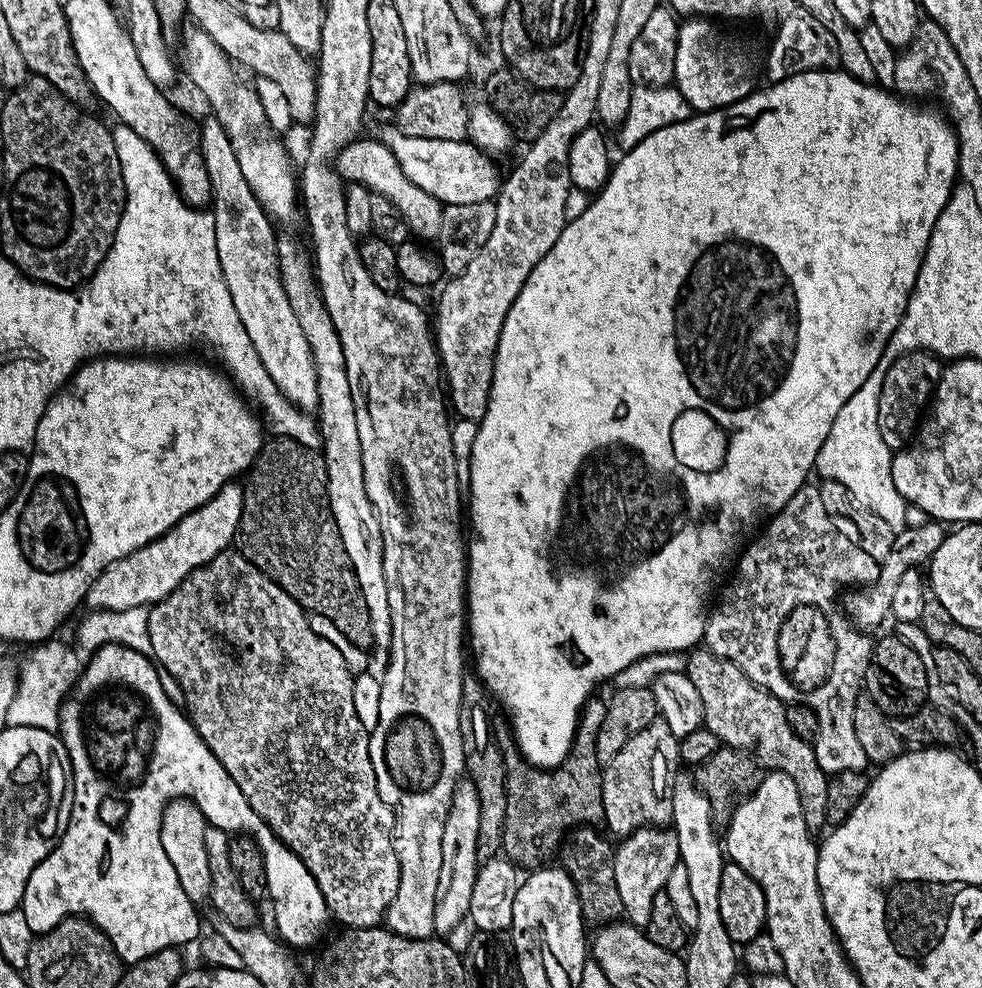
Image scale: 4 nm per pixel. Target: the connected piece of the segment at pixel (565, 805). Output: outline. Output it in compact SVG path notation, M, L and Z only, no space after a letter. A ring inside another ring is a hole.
M589 698L576 726L576 738L568 757L556 768L536 768L516 746L507 727L497 727L494 739L504 754L506 770L506 822L503 855L520 870L547 865L559 853L567 835L577 826L588 826L604 819L602 806L602 765L598 762L598 729L606 719L607 699Z

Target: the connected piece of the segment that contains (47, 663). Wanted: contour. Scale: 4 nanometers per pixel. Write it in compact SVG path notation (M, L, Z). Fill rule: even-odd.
M57 638L49 639L35 647L32 657L18 672L16 693L10 702L8 711L8 724L13 728L30 726L32 720L44 720L44 716L52 716L52 730L60 726L60 705L64 703L65 696L72 690L77 676L82 671L82 660L71 643L63 644Z

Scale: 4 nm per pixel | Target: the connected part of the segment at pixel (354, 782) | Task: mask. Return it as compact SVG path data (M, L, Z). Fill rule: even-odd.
M234 548L223 551L206 566L191 572L167 598L151 605L147 609L147 614L147 647L152 648L151 655L155 663L176 679L176 684L184 695L183 707L186 709L186 715L192 721L197 734L202 738L202 742L206 742L214 758L222 762L226 774L230 774L230 778L238 782L238 790L246 794L250 806L268 823L272 833L305 863L307 870L314 876L322 897L325 898L331 919L341 920L341 925L350 928L377 927L384 913L388 911L390 902L394 902L394 894L398 894L400 867L396 848L392 844L396 819L392 807L378 794L374 766L370 762L368 749L370 733L363 728L358 715L355 714L352 689L354 674L346 666L346 658L342 658L341 645L331 644L326 637L319 636L308 625L309 617L300 604L294 602L294 598L290 598L286 590L279 588L269 576L262 574L262 570L255 568Z

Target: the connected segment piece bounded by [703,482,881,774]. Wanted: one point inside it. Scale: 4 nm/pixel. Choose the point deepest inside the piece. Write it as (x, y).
(780, 609)

